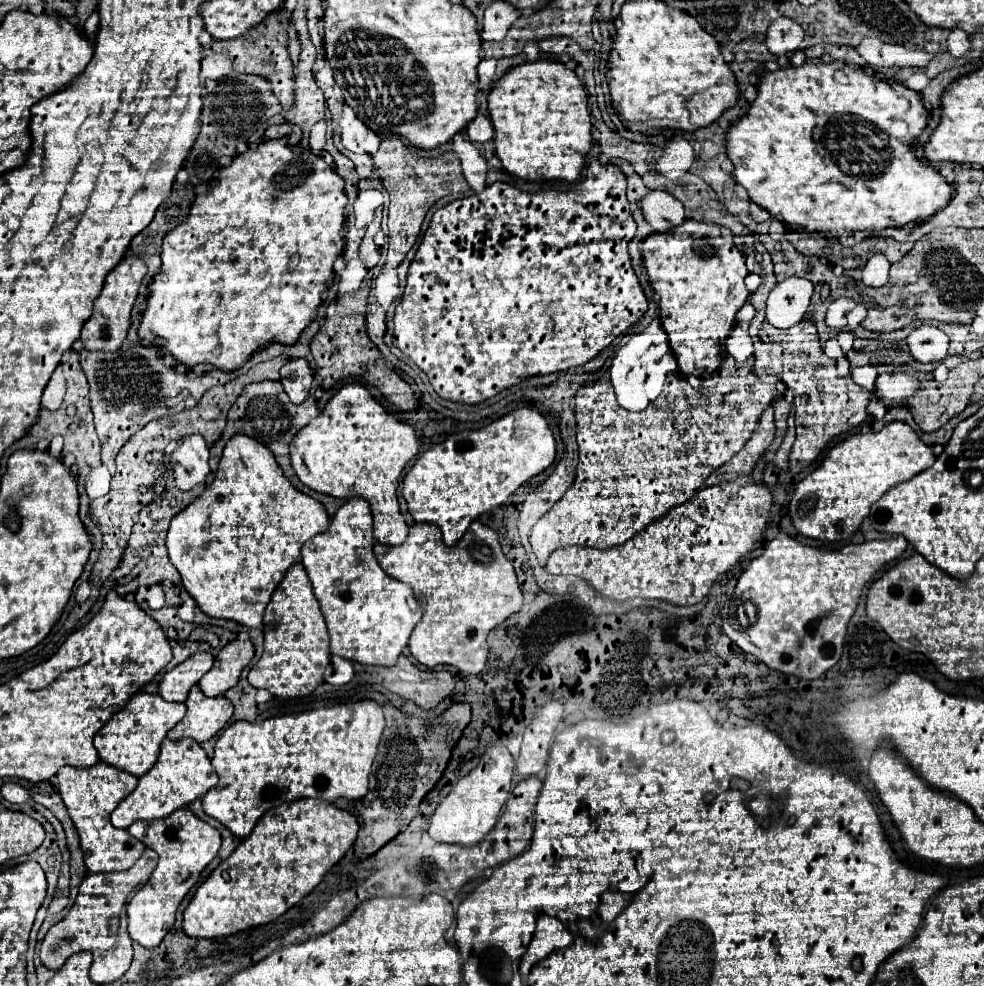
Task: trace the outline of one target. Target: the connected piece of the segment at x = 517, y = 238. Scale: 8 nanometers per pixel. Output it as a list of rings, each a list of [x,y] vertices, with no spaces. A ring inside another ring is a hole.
[[[593,158],[577,188],[567,192],[521,192],[505,182],[495,182],[479,194],[435,210],[417,252],[431,252],[427,244],[459,244],[459,256],[431,264],[423,280],[407,276],[403,298],[395,308],[393,336],[411,340],[415,356],[403,344],[397,348],[427,376],[431,372],[419,360],[439,368],[447,380],[463,376],[459,388],[463,388],[463,396],[475,396],[475,400],[459,400],[461,404],[479,404],[523,378],[545,376],[593,360],[647,312],[647,298],[627,252],[627,244],[635,236],[635,222],[625,192],[625,174],[617,166],[599,164]]]

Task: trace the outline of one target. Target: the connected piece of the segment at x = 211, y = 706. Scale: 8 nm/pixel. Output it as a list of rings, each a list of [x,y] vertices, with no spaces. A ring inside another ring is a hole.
[[[197,686],[191,688],[185,706],[187,706],[187,714],[167,734],[171,740],[193,738],[199,744],[207,742],[221,728],[225,728],[225,724],[233,714],[233,704],[225,696],[209,698]]]

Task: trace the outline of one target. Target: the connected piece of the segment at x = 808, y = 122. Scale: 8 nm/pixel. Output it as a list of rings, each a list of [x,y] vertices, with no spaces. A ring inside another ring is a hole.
[[[803,62],[801,66],[785,66],[785,68],[777,68],[777,70],[765,70],[759,78],[757,84],[757,98],[755,102],[751,102],[749,110],[745,116],[741,116],[737,122],[733,122],[727,128],[727,158],[733,162],[733,178],[737,184],[741,184],[749,196],[751,202],[755,202],[757,206],[761,206],[763,210],[767,210],[773,218],[785,222],[785,226],[789,230],[797,230],[797,232],[831,232],[831,234],[843,234],[843,232],[855,232],[855,230],[867,230],[867,232],[877,232],[883,228],[891,228],[891,226],[905,226],[909,222],[919,222],[925,220],[929,216],[933,216],[935,212],[939,212],[941,208],[945,208],[953,196],[953,186],[945,182],[945,178],[929,166],[923,166],[915,154],[913,154],[913,142],[915,138],[921,134],[921,130],[927,126],[927,118],[929,112],[925,110],[925,106],[921,104],[921,98],[917,92],[905,88],[899,84],[899,90],[895,90],[889,82],[883,82],[875,76],[865,74],[861,68],[853,68],[845,62]],[[841,70],[843,72],[843,80],[835,80],[835,72]]]

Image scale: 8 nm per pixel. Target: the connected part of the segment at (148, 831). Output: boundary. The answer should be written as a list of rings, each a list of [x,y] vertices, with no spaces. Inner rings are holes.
[[[181,808],[167,818],[151,822],[133,822],[127,830],[133,838],[137,838],[147,848],[159,854],[159,864],[153,870],[149,882],[141,890],[137,890],[127,904],[129,936],[145,948],[155,948],[173,928],[175,912],[185,894],[197,884],[201,870],[217,856],[221,836],[211,824],[197,818],[189,808]]]

